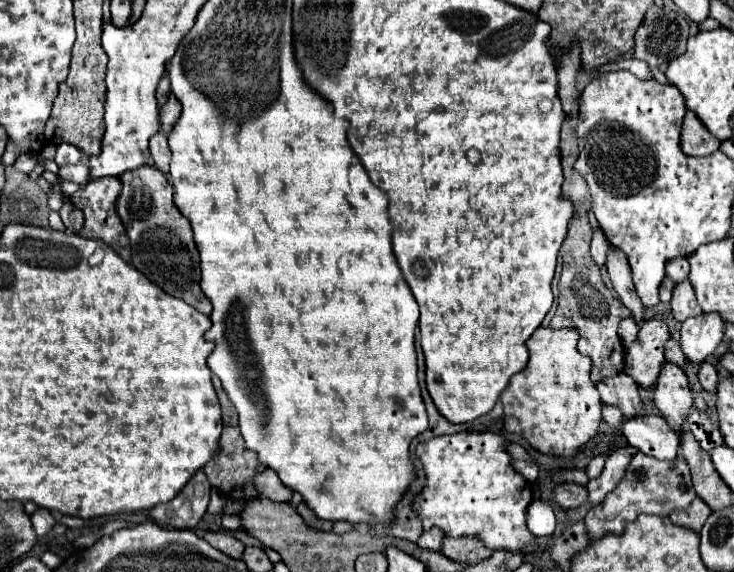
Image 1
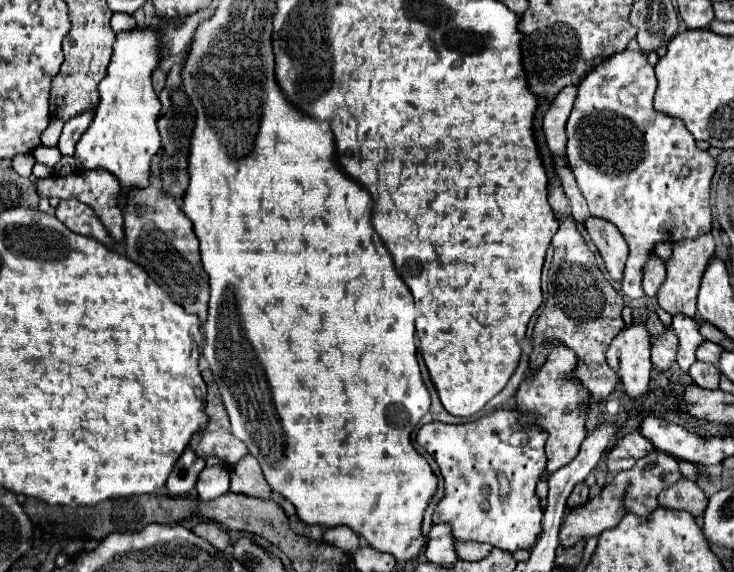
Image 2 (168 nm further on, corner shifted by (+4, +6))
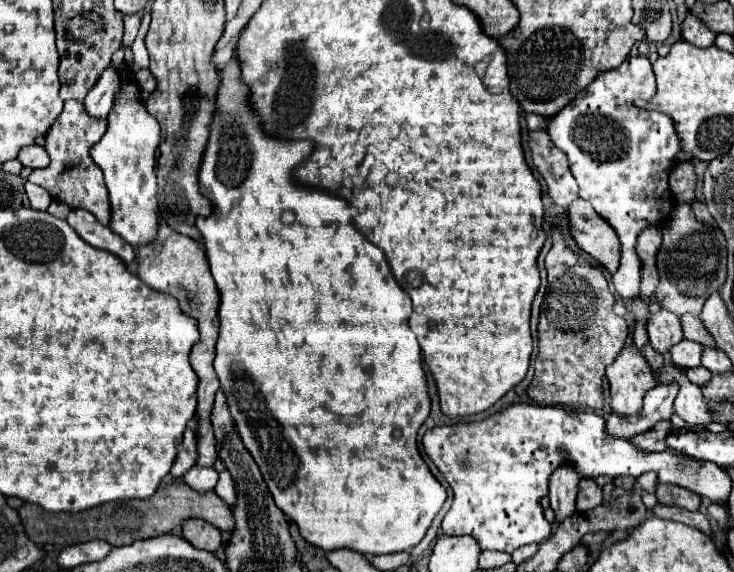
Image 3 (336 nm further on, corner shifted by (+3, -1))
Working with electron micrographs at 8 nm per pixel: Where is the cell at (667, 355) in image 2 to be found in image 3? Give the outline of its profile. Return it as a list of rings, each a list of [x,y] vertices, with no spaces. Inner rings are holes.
[[[660,309],[658,313],[652,313],[648,319],[648,337],[656,351],[668,353],[672,345],[676,345],[682,337],[680,331],[680,317],[674,313]]]

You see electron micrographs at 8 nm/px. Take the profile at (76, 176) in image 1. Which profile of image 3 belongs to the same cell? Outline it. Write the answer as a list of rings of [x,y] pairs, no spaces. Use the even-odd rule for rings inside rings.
[[[30,145],[30,147],[22,147],[22,151],[18,153],[16,157],[24,167],[30,167],[30,169],[44,169],[50,159],[48,159],[48,153],[44,151],[44,147],[40,145]]]

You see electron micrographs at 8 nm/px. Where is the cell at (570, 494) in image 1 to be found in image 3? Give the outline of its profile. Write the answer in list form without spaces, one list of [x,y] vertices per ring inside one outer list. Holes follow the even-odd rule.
[[[586,477],[580,479],[580,491],[576,499],[577,512],[584,513],[598,505],[602,505],[602,487],[596,485],[596,481],[590,481]]]

